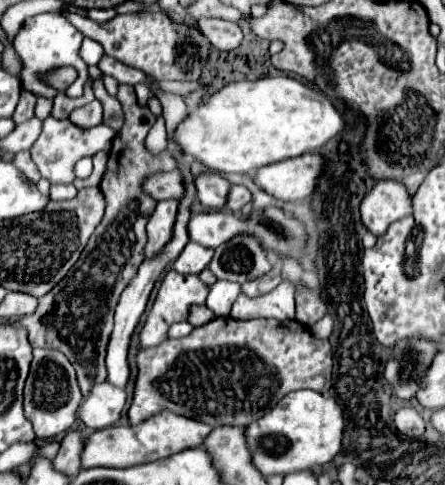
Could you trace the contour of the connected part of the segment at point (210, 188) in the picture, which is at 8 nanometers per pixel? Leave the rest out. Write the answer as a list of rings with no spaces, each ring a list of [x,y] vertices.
[[[213,171],[199,173],[195,179],[195,187],[197,187],[197,199],[201,201],[201,205],[211,207],[211,209],[225,207],[225,199],[229,193],[229,181],[221,177],[219,173],[213,173]]]

